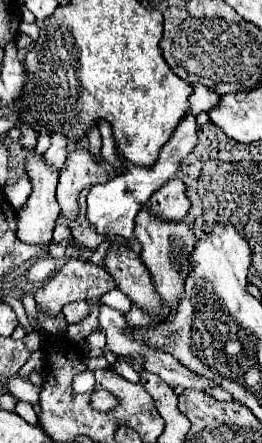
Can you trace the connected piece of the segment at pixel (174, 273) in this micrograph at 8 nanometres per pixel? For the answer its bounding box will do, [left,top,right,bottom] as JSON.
[126,205,196,327]

